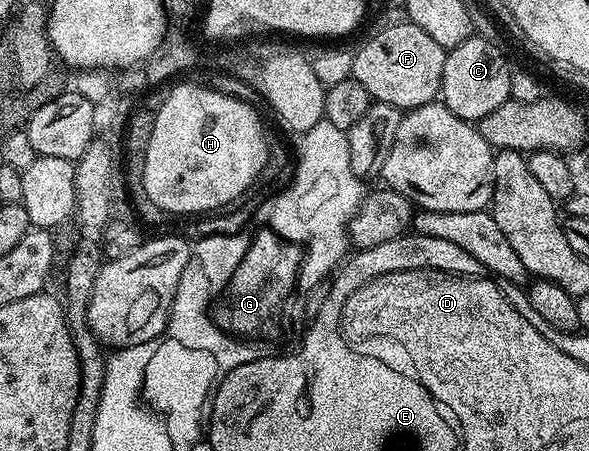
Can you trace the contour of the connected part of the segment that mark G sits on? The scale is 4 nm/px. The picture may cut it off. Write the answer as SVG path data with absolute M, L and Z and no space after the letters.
M264 232L264 236L256 240L256 248L246 250L236 270L236 280L232 280L232 288L224 288L224 304L220 304L220 312L216 312L220 324L224 324L224 328L236 328L236 332L264 332L264 320L272 316L272 308L280 304L280 296L288 292L288 286L297 283L293 268L296 268L296 248L276 244L276 236Z

